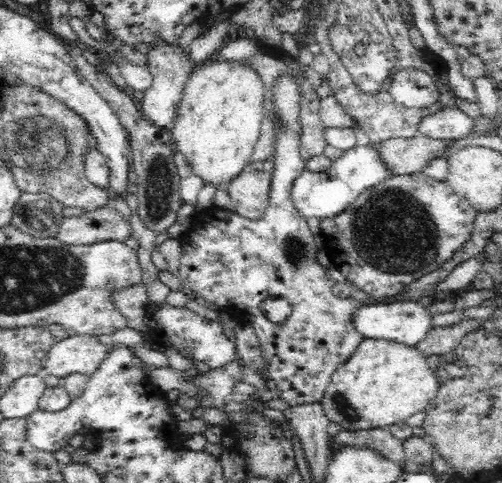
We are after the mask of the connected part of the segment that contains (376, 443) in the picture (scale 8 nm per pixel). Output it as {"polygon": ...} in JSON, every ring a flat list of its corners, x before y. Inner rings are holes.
{"polygon":[[386,428,365,429,365,430,345,430,330,437,333,448,341,446,365,446,381,453,388,461,404,466,407,457,404,453,403,443,389,432]]}

